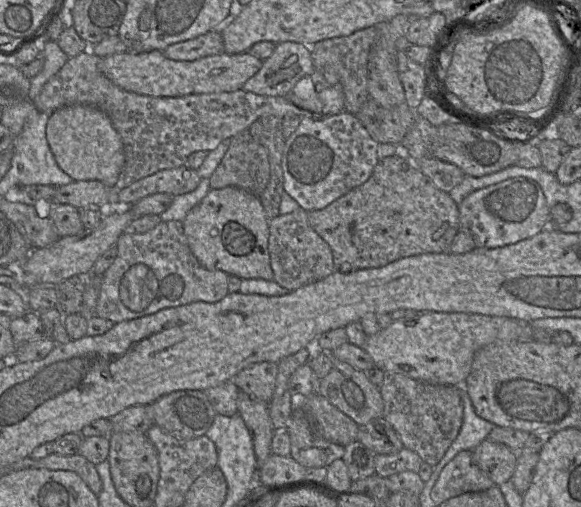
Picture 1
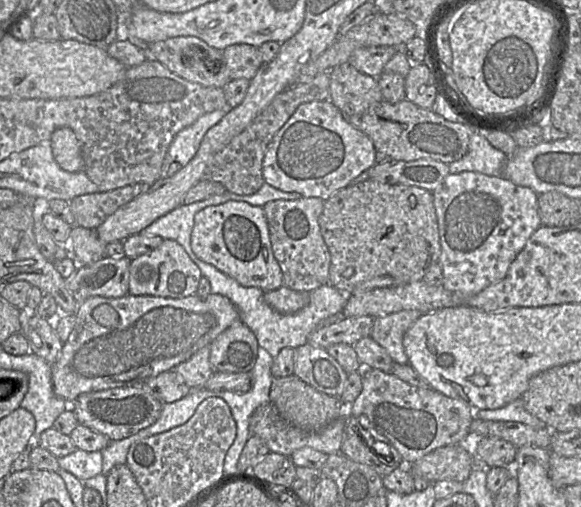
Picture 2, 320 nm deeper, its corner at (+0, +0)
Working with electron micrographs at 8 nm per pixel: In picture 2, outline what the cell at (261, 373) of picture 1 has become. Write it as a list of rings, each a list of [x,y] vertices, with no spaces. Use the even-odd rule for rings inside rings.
[[[238,319],[212,341],[209,360],[214,371],[250,372],[258,349],[255,334]]]

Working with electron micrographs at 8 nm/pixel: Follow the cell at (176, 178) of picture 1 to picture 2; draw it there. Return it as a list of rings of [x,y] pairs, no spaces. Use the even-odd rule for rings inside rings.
[[[136,183],[108,192],[97,192],[75,197],[70,201],[75,226],[96,229],[108,216],[140,194],[151,185]]]

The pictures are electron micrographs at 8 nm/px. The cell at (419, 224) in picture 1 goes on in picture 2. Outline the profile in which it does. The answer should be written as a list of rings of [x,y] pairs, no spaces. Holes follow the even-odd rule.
[[[370,178],[346,186],[324,201],[319,226],[330,253],[329,284],[345,293],[422,280],[428,267],[438,262],[441,254],[433,194],[415,186],[387,184]]]

